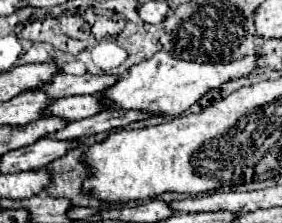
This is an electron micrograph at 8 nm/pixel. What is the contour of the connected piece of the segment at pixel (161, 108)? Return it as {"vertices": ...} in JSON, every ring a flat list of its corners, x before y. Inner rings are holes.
{"vertices":[[166,50,156,52,150,60,144,60,136,66,132,66,120,82,110,86,108,90,100,92,100,96,110,98,114,102,112,108,140,108,152,114,170,114,178,116,180,112,188,110,192,104,196,104,202,96,206,96,212,90,218,90,222,84,246,78,258,68,258,54,252,54,248,58,236,60,236,62,206,62,198,64,192,60,180,60]]}

